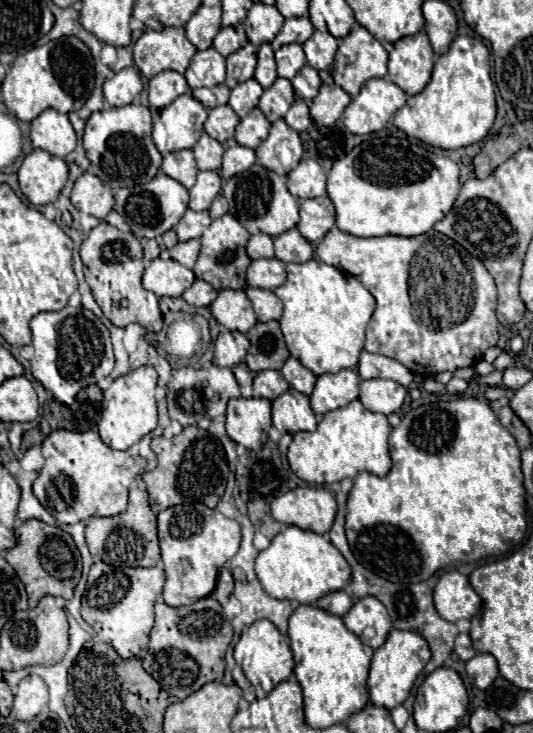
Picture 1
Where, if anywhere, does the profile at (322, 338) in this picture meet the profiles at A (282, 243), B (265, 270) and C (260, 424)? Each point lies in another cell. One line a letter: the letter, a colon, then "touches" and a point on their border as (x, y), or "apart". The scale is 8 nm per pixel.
A: touches (300, 262)
B: touches (284, 280)
C: apart

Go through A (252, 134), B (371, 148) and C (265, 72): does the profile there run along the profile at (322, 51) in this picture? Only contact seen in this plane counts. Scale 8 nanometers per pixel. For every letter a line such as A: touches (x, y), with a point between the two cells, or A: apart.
A: apart
B: apart
C: apart

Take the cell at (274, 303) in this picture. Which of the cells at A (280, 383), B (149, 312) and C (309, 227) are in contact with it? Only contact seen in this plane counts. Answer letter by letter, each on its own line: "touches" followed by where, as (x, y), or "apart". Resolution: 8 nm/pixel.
A: apart
B: apart
C: apart

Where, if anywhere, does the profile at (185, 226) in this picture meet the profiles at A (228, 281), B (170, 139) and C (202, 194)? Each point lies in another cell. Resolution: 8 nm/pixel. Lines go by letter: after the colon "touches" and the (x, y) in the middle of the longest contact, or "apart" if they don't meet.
A: touches (207, 229)
B: apart
C: touches (197, 210)

